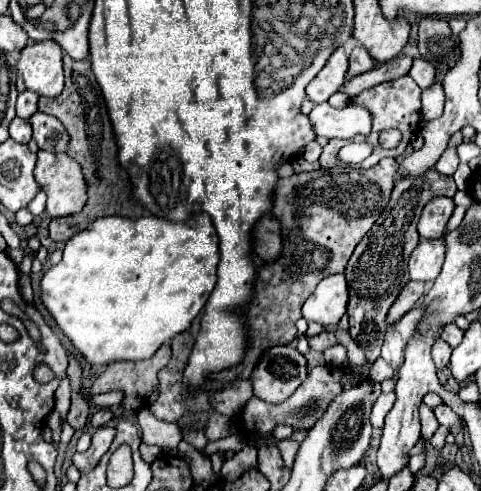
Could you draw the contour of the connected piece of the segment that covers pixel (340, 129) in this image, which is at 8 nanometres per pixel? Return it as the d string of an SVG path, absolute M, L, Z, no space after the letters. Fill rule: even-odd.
M319 104L309 114L311 126L315 136L325 138L353 138L355 134L369 136L371 132L371 116L363 106L345 106L343 110L337 110L333 106Z

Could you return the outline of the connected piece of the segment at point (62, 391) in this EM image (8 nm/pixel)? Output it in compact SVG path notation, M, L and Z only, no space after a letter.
M61 378L61 384L59 384L59 388L55 390L55 408L59 410L61 420L65 418L67 410L69 410L69 392L71 392L69 380L67 380L67 378Z

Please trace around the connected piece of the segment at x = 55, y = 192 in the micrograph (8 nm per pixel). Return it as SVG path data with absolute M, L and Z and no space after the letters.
M39 150L37 156L39 156L39 160L37 160L37 168L35 168L35 178L41 184L43 192L47 194L47 210L45 212L51 218L69 216L69 214L79 212L87 202L87 182L81 172L81 166L75 160L71 160L67 154L53 154L53 152Z

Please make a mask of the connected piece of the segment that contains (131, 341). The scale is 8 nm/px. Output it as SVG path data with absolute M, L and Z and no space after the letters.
M203 212L183 222L143 216L129 220L107 216L73 236L63 250L63 260L51 266L41 280L41 300L63 334L91 364L121 360L147 360L161 344L189 330L193 318L207 304L215 284L219 262L219 238L211 218Z

